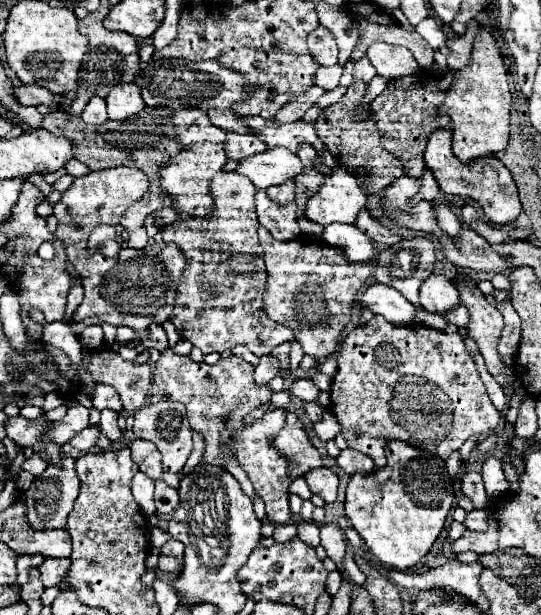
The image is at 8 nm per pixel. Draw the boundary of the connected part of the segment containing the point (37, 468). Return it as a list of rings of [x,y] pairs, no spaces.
[[[33,454],[31,458],[24,461],[22,470],[28,471],[32,475],[39,476],[48,467],[48,464],[40,458],[39,454]]]

